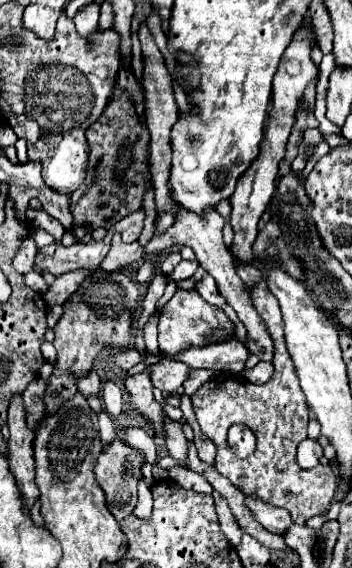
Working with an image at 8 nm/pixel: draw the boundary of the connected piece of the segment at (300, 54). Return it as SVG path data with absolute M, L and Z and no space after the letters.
M302 23L300 29L296 31L292 43L288 45L280 67L274 75L274 83L276 83L276 101L272 97L272 111L270 111L270 123L264 135L264 141L260 145L260 155L258 159L248 167L248 171L238 179L236 191L230 197L230 205L232 205L232 213L230 213L230 225L234 229L234 241L230 245L230 253L234 257L234 263L238 265L248 265L254 261L254 251L252 245L256 241L258 235L258 221L260 215L264 213L270 195L274 193L274 177L278 173L278 163L284 157L284 149L286 149L286 141L290 137L290 129L294 125L294 113L298 107L298 101L304 95L304 89L310 81L314 81L318 77L318 67L312 63L310 59L310 45L316 43L312 37L312 29L310 25Z

